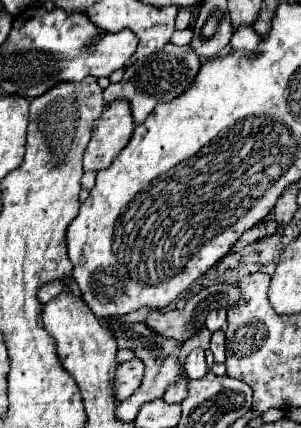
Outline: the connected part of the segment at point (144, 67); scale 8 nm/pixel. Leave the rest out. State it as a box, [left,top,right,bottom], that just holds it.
[105,43,201,125]

